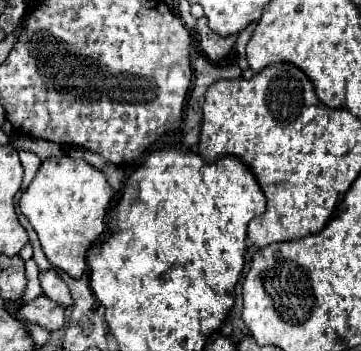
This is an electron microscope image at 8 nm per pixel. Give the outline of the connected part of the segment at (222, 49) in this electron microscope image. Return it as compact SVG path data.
M201 18L197 22L197 34L199 34L199 44L201 44L203 52L207 54L207 58L211 58L211 62L219 62L221 58L225 58L237 40L237 36L227 36L227 38L215 36L209 30L205 18Z

